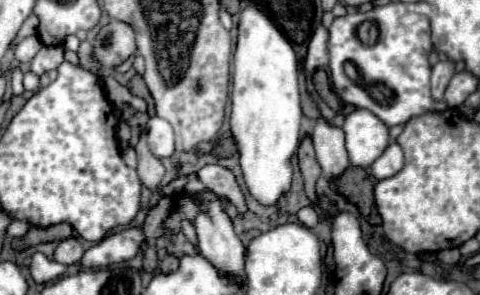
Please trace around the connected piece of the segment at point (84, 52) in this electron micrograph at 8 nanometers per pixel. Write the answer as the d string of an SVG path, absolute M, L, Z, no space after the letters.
M81 42L81 46L79 46L79 58L81 58L81 66L83 68L87 68L87 70L95 70L95 64L91 62L91 54L93 54L93 50L91 50L91 42Z

